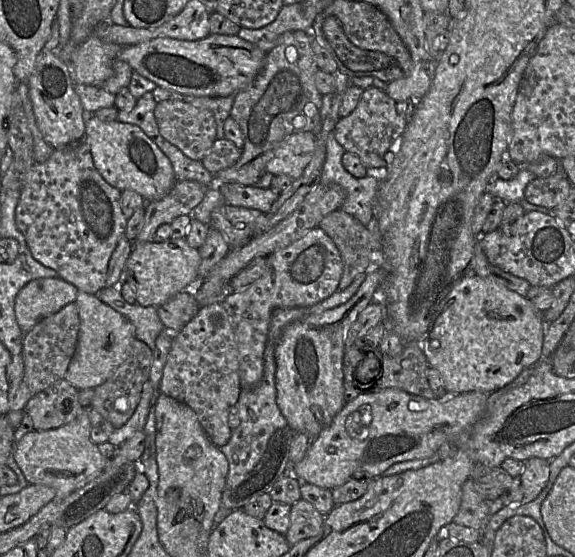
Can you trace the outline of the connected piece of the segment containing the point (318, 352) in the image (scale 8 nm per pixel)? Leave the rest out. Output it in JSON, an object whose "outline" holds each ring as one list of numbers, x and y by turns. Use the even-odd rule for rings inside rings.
{"outline":[[376,261,376,266,367,272,365,281,346,303,319,314,309,315,303,320,292,322,283,329,275,348,276,403,287,420,288,426,294,432,303,432,312,438,316,438,332,423,334,417,346,404,343,384,345,337,358,315,375,301,375,293,381,288,386,276,387,269,380,264,380,261]]}

